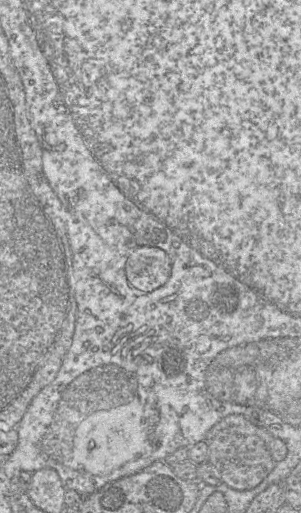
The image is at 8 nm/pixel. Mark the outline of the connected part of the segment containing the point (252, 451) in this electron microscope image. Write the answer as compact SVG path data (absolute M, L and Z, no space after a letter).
M229 415L217 422L208 432L208 462L215 466L221 481L235 490L250 490L258 486L273 470L276 462L272 459L269 445L274 438L267 430L253 424L242 415Z

